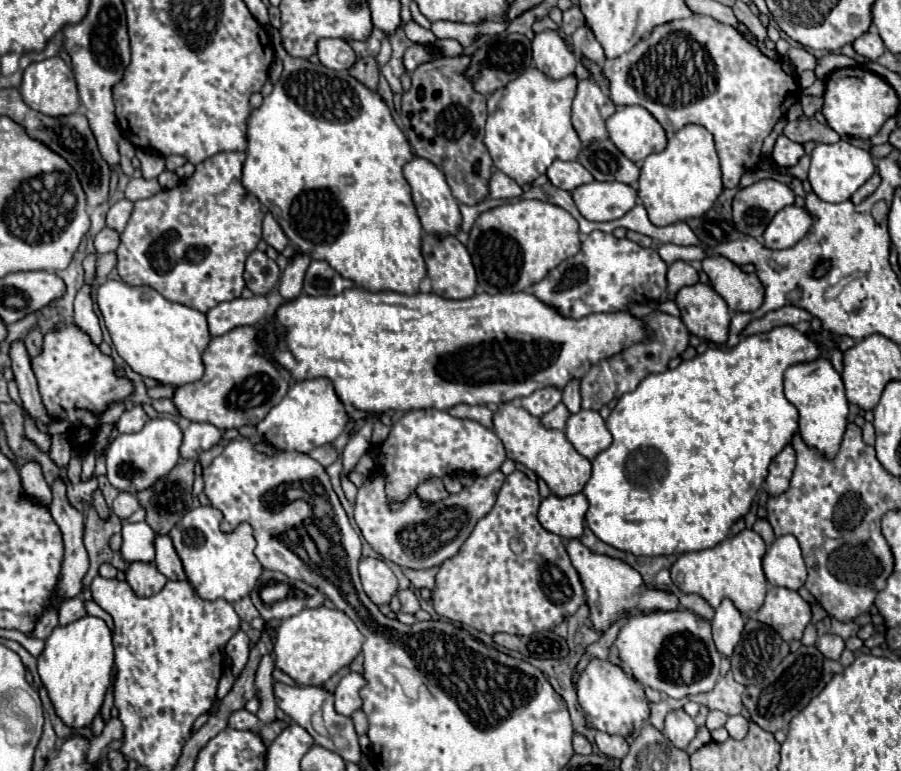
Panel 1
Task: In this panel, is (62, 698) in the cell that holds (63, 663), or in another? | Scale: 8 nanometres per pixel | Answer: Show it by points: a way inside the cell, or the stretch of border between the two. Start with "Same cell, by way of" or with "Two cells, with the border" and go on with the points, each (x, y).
Same cell, by way of (55, 681)

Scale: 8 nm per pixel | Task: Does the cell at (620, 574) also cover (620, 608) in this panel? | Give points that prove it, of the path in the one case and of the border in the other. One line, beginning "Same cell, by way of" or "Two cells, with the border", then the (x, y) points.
Same cell, by way of (619, 591)

